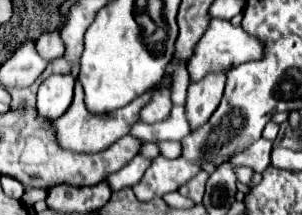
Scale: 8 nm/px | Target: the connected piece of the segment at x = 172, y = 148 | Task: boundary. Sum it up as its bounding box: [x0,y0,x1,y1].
[159,142,181,158]

